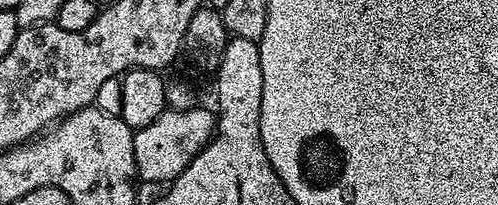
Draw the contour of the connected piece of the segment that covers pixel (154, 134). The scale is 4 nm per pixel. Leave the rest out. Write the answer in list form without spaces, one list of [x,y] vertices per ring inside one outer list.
[[[202,105],[188,111],[163,111],[156,121],[152,121],[152,125],[144,125],[134,132],[134,170],[137,178],[146,183],[173,183],[214,138],[215,130],[215,112],[205,111]]]

